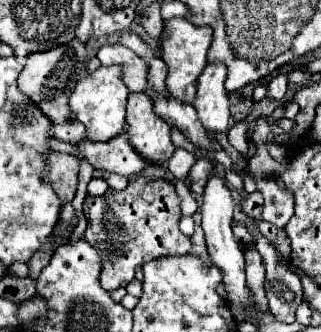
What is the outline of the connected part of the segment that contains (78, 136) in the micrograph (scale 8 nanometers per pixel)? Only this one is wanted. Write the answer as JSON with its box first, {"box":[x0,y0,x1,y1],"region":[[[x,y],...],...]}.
{"box":[17,39,87,145],"region":[[[73,39],[61,47],[27,55],[25,69],[21,71],[17,79],[19,89],[29,99],[33,99],[45,115],[51,115],[51,121],[53,121],[51,135],[71,145],[79,145],[85,139],[85,125],[77,121],[75,113],[69,107],[69,97],[73,95],[77,81],[83,77],[85,65],[87,65],[87,45],[79,39]]]}

